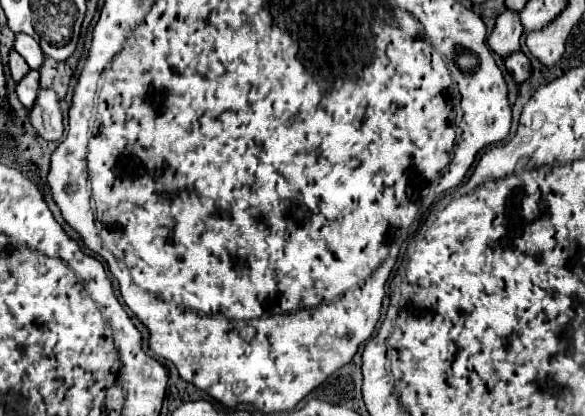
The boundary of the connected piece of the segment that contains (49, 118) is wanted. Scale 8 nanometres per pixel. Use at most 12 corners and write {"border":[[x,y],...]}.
{"border":[[39,90],[29,120],[41,138],[61,140],[65,126],[57,94]]}

